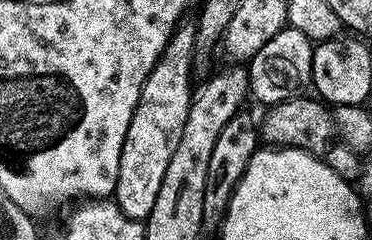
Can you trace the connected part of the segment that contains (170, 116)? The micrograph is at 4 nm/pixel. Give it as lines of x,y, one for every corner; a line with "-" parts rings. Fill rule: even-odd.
182,23
171,35
163,55
155,63
151,75
143,83
143,91
139,95
139,103
135,107
135,115
131,115
131,127
127,127
127,139
123,139
123,151
119,155
119,179
115,202
123,215
133,220
144,222
151,215
151,207
155,207
155,199
159,196
159,187
163,184
163,175
167,175
167,167
171,163
171,155
175,155
175,147
179,147
179,138
183,135
183,123
187,123
187,111
193,101
189,77
194,76
193,48
195,47
196,24

